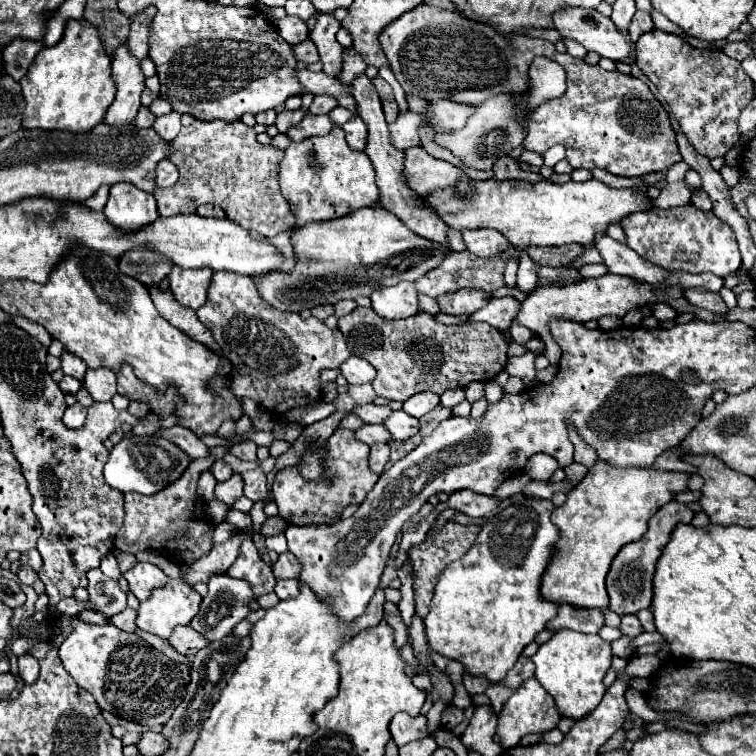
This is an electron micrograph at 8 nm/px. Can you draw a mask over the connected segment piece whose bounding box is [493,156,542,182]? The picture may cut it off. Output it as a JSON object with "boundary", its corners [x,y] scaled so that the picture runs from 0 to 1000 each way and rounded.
{"boundary":[[[663,206],[655,220],[655,235],[660,238],[681,238],[681,235],[689,235],[689,238],[700,238],[700,241],[710,241],[716,238],[717,233],[713,229],[697,228],[687,220],[684,212],[679,212],[676,206]]]}

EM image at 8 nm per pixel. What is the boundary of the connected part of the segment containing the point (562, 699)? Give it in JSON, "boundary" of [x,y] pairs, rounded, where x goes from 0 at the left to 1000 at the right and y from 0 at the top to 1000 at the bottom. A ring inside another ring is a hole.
{"boundary":[[[739,833],[726,849],[713,854],[713,860],[705,865],[708,897],[731,921],[742,947],[771,952],[792,934],[798,918],[803,915],[798,897],[800,889],[808,884],[808,870],[811,870],[808,852],[795,847],[792,839],[766,839],[761,833]]]}

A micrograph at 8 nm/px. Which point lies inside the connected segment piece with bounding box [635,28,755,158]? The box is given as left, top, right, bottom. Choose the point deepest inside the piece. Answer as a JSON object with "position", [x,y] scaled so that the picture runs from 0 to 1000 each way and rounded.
{"position":[934,120]}

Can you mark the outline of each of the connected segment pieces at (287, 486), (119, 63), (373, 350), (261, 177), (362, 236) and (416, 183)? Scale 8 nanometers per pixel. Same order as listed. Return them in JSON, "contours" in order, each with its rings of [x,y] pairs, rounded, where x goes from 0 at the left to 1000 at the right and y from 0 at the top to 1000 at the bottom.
{"contours":[[[[446,566],[440,577],[433,582],[433,606],[430,606],[430,622],[438,622],[443,627],[443,635],[433,640],[430,630],[425,630],[417,638],[406,638],[396,630],[396,622],[390,616],[369,622],[358,643],[361,661],[369,669],[369,683],[390,696],[435,693],[446,688],[446,683],[456,669],[478,667],[501,632],[485,619],[485,606],[488,606],[488,590],[472,582],[467,569]]],[[[160,58],[149,71],[149,103],[155,111],[155,127],[139,151],[139,161],[147,167],[165,167],[181,153],[187,140],[184,130],[192,116],[184,79],[171,69],[168,58]]],[[[475,405],[464,415],[448,421],[448,437],[456,444],[459,460],[464,463],[464,468],[480,476],[488,476],[488,481],[496,484],[499,497],[493,503],[493,513],[499,524],[512,529],[533,532],[541,524],[552,519],[562,519],[562,516],[583,524],[594,513],[615,513],[620,505],[628,505],[628,503],[644,505],[644,503],[652,503],[668,487],[668,479],[671,479],[673,447],[671,442],[655,437],[644,426],[612,426],[604,431],[589,431],[578,426],[575,418],[567,413],[554,413],[536,423],[509,423],[499,418],[493,407]]],[[[242,151],[239,153],[239,175],[224,193],[224,206],[234,225],[237,225],[237,238],[226,249],[208,249],[205,265],[208,265],[208,278],[213,286],[231,286],[231,283],[255,283],[261,272],[266,270],[284,270],[295,275],[303,291],[313,294],[316,299],[327,304],[340,304],[353,315],[361,315],[369,307],[385,304],[390,299],[390,283],[382,275],[382,267],[374,262],[369,251],[369,217],[374,212],[377,201],[358,193],[358,190],[343,190],[337,185],[335,169],[324,167],[319,159],[313,161],[263,161],[255,153]]],[[[475,275],[454,288],[388,302],[385,325],[393,344],[388,357],[332,365],[343,392],[364,410],[377,413],[411,410],[427,402],[440,405],[456,394],[470,397],[472,392],[488,392],[504,378],[528,376],[530,370],[549,373],[591,339],[591,328],[581,328],[581,323],[538,307],[538,299],[509,275]]],[[[552,193],[536,198],[533,235],[538,238],[538,246],[544,251],[562,259],[575,249],[591,249],[602,243],[604,235],[618,235],[618,233],[607,222],[597,220],[594,214],[573,209],[557,193]]]]}

